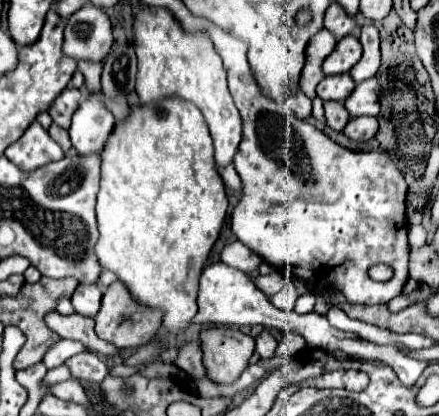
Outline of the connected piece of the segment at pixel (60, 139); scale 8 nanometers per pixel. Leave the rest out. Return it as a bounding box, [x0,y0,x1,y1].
[49,123,71,153]

